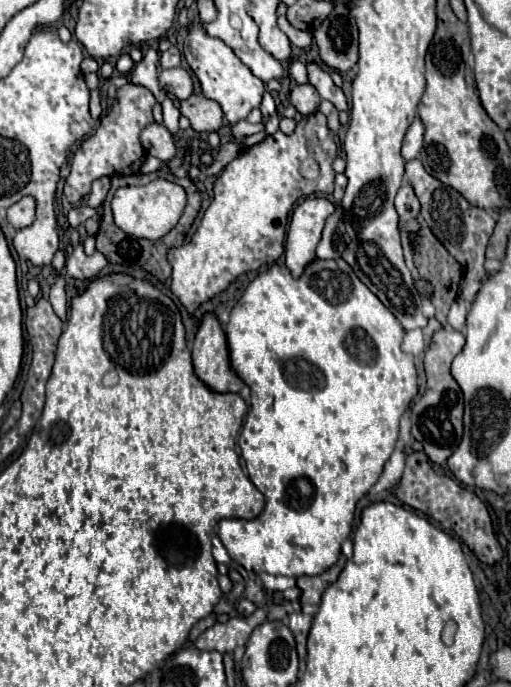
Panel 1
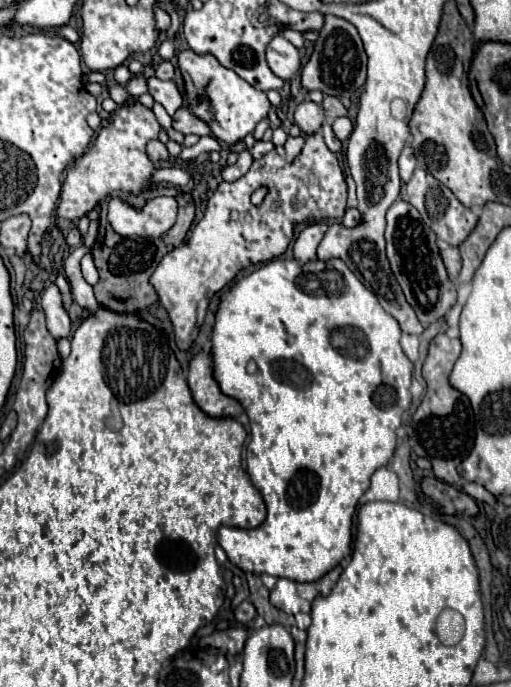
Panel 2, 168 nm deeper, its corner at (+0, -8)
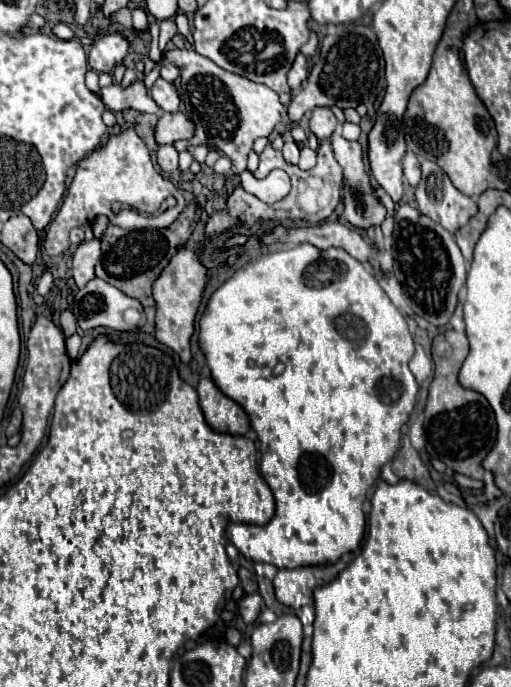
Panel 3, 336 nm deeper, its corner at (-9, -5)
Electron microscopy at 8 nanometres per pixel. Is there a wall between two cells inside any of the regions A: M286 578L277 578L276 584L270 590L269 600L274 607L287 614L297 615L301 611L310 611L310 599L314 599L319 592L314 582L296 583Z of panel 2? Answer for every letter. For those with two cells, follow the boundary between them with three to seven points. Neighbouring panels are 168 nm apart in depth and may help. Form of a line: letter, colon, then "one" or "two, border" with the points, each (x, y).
A: one

